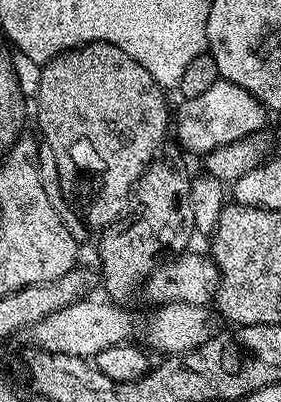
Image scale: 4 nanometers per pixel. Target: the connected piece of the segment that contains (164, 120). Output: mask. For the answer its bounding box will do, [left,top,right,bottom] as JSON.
[33,42,169,228]

